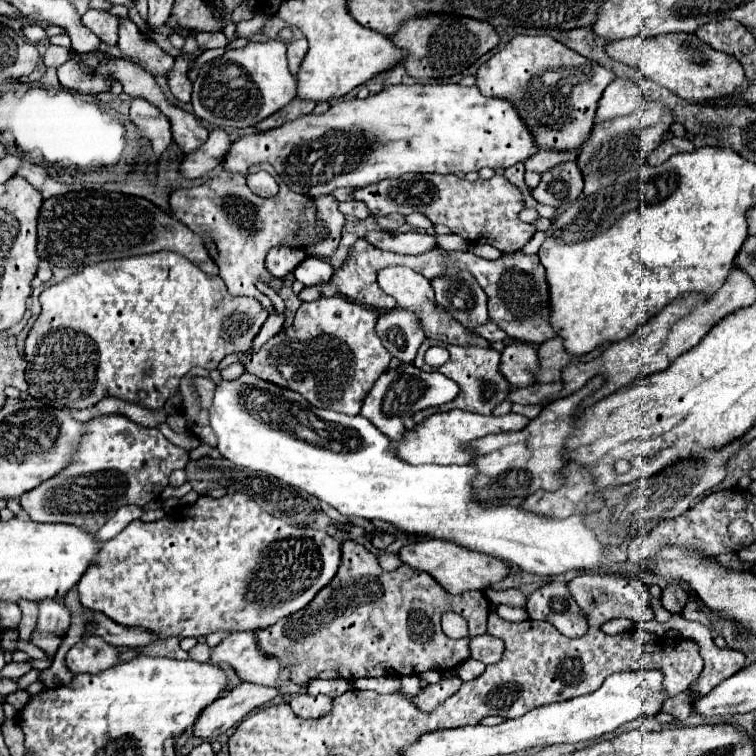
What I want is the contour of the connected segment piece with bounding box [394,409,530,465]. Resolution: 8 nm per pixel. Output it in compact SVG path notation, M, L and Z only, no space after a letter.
M454 409L448 413L436 413L418 423L414 431L406 431L404 441L396 441L394 447L398 451L398 457L412 463L438 463L438 465L468 465L474 461L476 451L470 447L472 441L486 437L490 433L506 433L506 431L522 431L530 423L528 417L518 415L518 413L508 413L502 417L496 415L478 415L462 409Z

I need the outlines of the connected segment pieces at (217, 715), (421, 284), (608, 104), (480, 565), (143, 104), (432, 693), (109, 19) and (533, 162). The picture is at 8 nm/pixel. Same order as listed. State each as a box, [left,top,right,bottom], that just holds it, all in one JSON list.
[[192,681,280,739],[378,265,490,347],[596,79,644,123],[398,539,510,595],[130,99,172,163],[416,675,462,711],[82,9,120,45],[526,147,582,173]]

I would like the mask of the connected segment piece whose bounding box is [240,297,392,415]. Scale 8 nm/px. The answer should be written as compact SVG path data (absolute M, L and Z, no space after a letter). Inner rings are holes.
M322 297L302 303L292 327L274 335L260 351L242 357L248 373L306 397L314 407L358 415L372 383L388 369L392 355L382 347L374 331L380 311L364 307L346 297ZM340 367L340 401L338 401Z

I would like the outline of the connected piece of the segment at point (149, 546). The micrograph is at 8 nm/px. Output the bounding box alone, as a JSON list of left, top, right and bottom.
[78,493,342,639]

